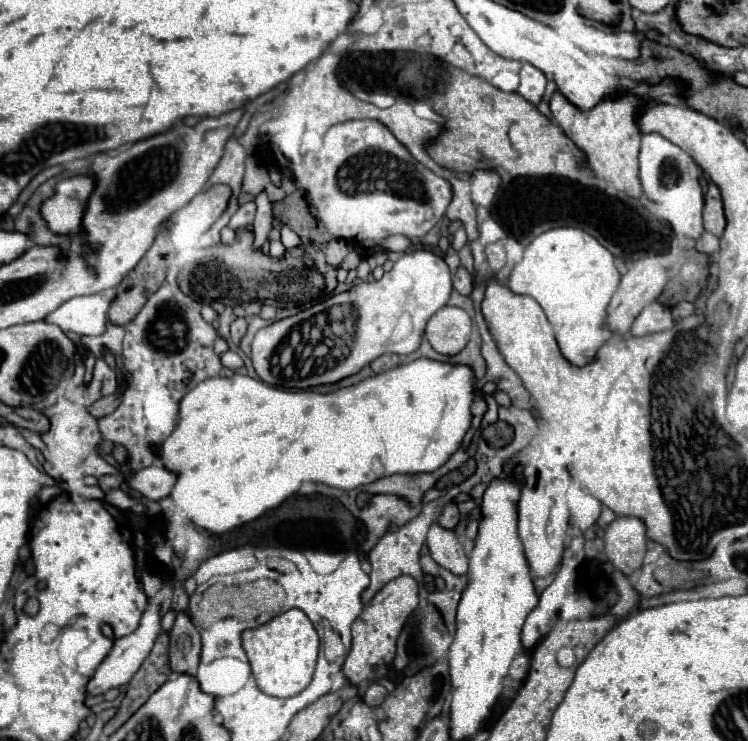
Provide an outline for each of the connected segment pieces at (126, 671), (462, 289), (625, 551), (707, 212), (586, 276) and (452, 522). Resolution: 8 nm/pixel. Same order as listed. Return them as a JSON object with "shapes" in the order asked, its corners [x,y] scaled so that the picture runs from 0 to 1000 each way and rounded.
{"shapes":[[[[205,812],[202,818],[197,818],[191,834],[189,834],[189,842],[180,853],[175,853],[172,858],[164,858],[164,861],[156,861],[148,880],[140,885],[140,891],[130,899],[127,910],[119,915],[116,920],[116,939],[135,939],[140,937],[143,931],[148,928],[159,928],[159,926],[167,926],[178,910],[186,904],[186,899],[191,896],[191,891],[199,885],[210,858],[215,856],[215,834],[213,834],[213,821],[210,815]]],[[[614,362],[606,372],[606,389],[616,397],[616,399],[630,399],[630,391],[632,391],[632,378],[630,378],[630,370],[622,364],[622,362]]],[[[830,696],[809,715],[809,748],[814,758],[836,777],[844,777],[852,767],[857,767],[862,740],[862,707],[852,699]]],[[[948,248],[945,259],[943,259],[943,283],[940,283],[940,297],[943,297],[943,310],[956,316],[959,321],[967,318],[969,310],[969,286],[967,286],[967,270],[964,270],[964,259],[956,248]]],[[[739,308],[721,316],[683,364],[680,391],[710,399],[723,410],[731,432],[742,443],[747,470],[763,491],[779,494],[790,489],[798,470],[817,453],[806,440],[809,416],[825,391],[828,371],[830,381],[844,356],[828,348],[822,362],[820,354],[820,343],[777,308]]],[[[603,677],[603,680],[598,680],[592,686],[592,691],[584,699],[584,707],[590,713],[598,713],[598,715],[606,715],[614,707],[614,688],[611,688],[611,680],[608,677]]]]}

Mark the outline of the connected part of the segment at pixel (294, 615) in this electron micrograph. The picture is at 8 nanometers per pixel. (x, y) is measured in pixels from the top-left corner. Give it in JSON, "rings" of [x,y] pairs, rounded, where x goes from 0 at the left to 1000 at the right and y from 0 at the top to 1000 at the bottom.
{"rings":[[[389,821],[362,834],[357,842],[325,853],[322,861],[330,884],[330,889],[322,893],[336,896],[333,918],[341,918],[349,934],[370,942],[386,942],[410,928],[426,883],[426,858],[408,826]]]}

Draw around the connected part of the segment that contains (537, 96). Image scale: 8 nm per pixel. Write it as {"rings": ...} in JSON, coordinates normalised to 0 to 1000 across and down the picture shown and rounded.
{"rings":[[[705,84],[699,86],[699,92],[694,97],[694,105],[697,105],[697,113],[694,113],[691,124],[705,138],[718,143],[725,136],[730,115],[735,108],[729,105],[729,100],[723,94],[718,94],[713,86],[705,86]]]}

